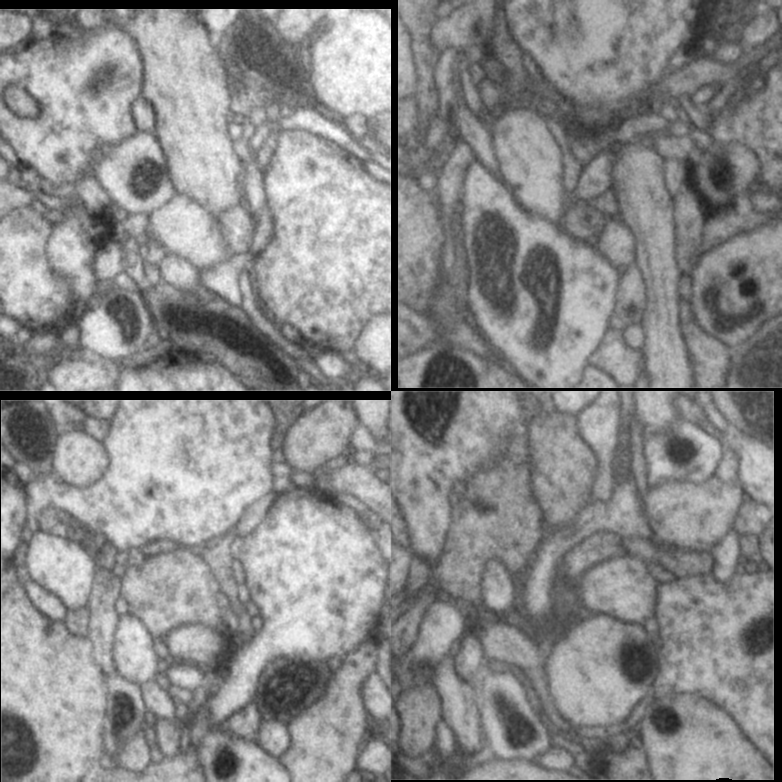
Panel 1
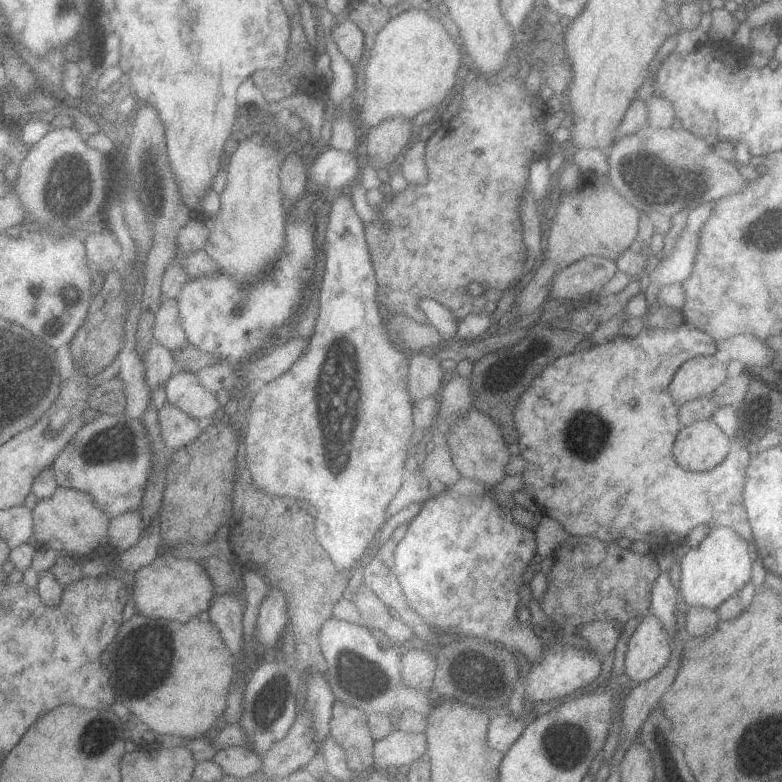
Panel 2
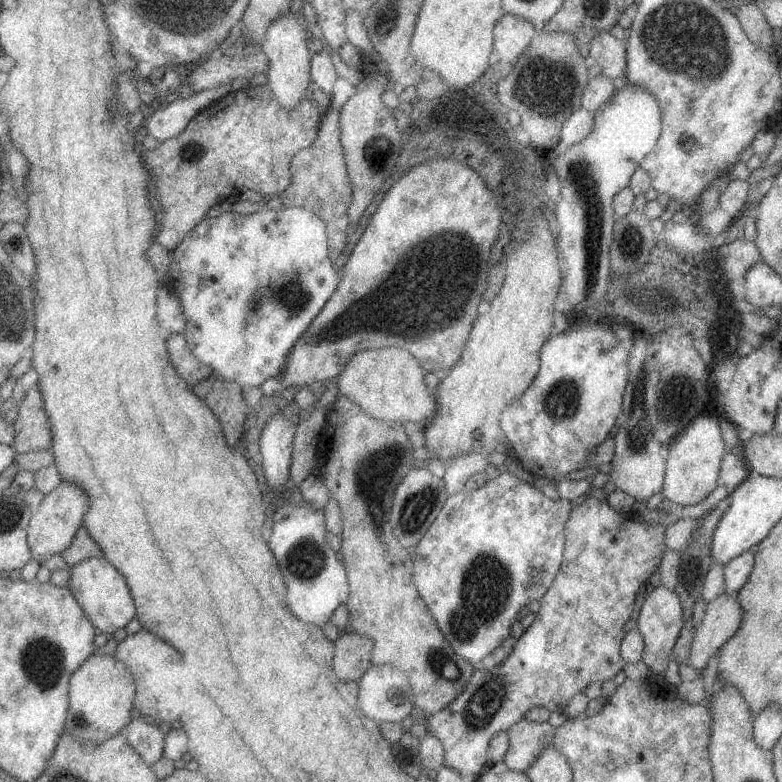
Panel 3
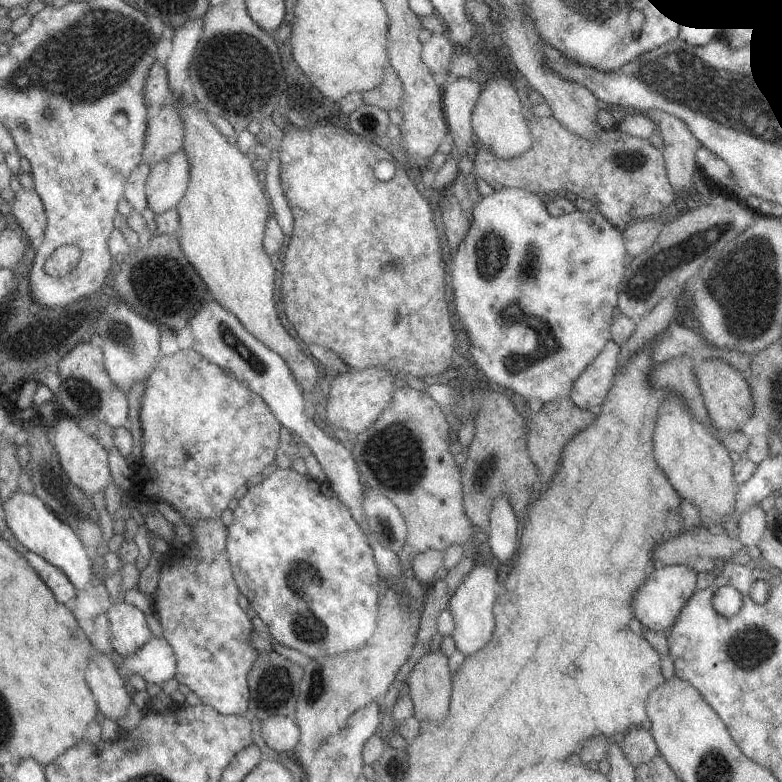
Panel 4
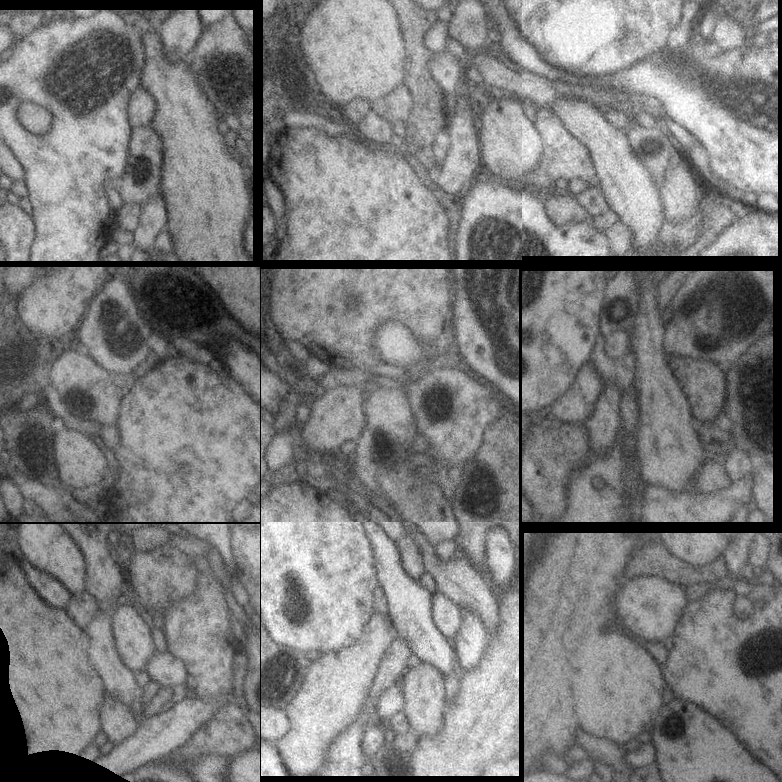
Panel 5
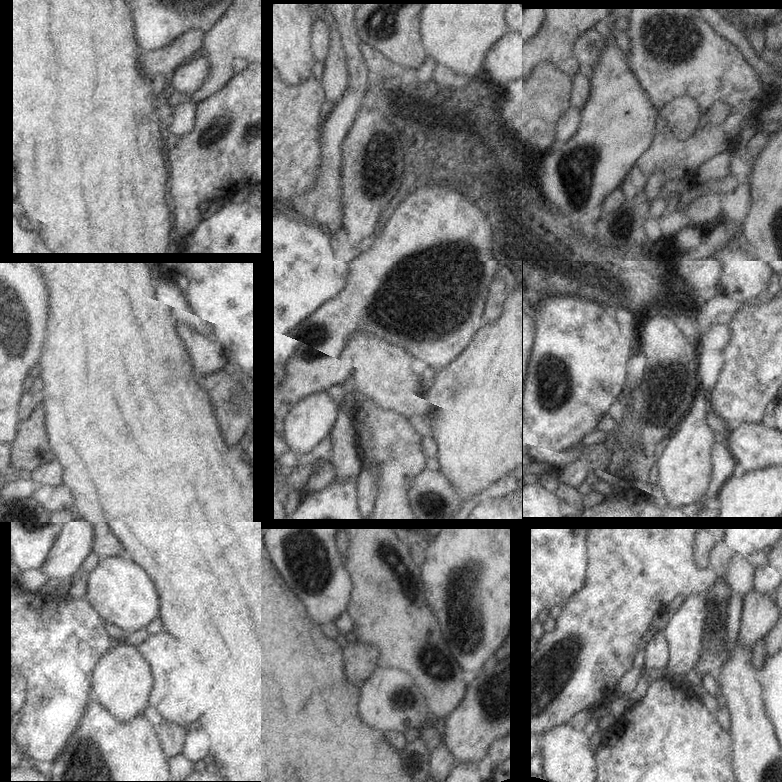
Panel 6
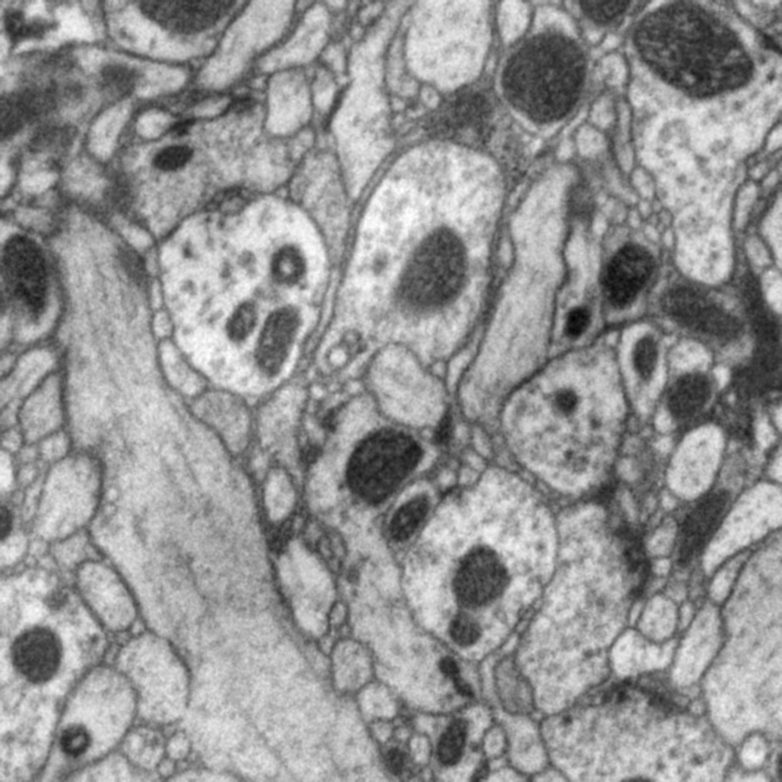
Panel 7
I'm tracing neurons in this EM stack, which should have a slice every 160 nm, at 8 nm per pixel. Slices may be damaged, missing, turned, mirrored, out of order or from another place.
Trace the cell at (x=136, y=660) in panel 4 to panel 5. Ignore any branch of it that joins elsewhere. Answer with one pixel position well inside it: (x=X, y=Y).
(x=162, y=667)

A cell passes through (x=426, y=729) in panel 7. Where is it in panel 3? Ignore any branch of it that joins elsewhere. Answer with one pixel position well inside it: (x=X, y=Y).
(x=576, y=639)

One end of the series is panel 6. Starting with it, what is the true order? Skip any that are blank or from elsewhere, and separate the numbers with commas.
6, 3, 7, 4, 5, 1, 2

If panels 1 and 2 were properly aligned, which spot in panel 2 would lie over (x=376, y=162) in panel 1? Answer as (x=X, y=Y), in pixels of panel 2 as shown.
(x=404, y=154)

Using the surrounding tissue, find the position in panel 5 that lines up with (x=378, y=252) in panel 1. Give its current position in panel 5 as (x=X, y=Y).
(x=381, y=243)

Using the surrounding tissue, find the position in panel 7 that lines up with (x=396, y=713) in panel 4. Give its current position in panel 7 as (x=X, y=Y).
(x=385, y=713)

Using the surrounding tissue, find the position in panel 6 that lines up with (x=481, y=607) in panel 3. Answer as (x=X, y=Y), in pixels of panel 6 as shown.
(x=477, y=618)

